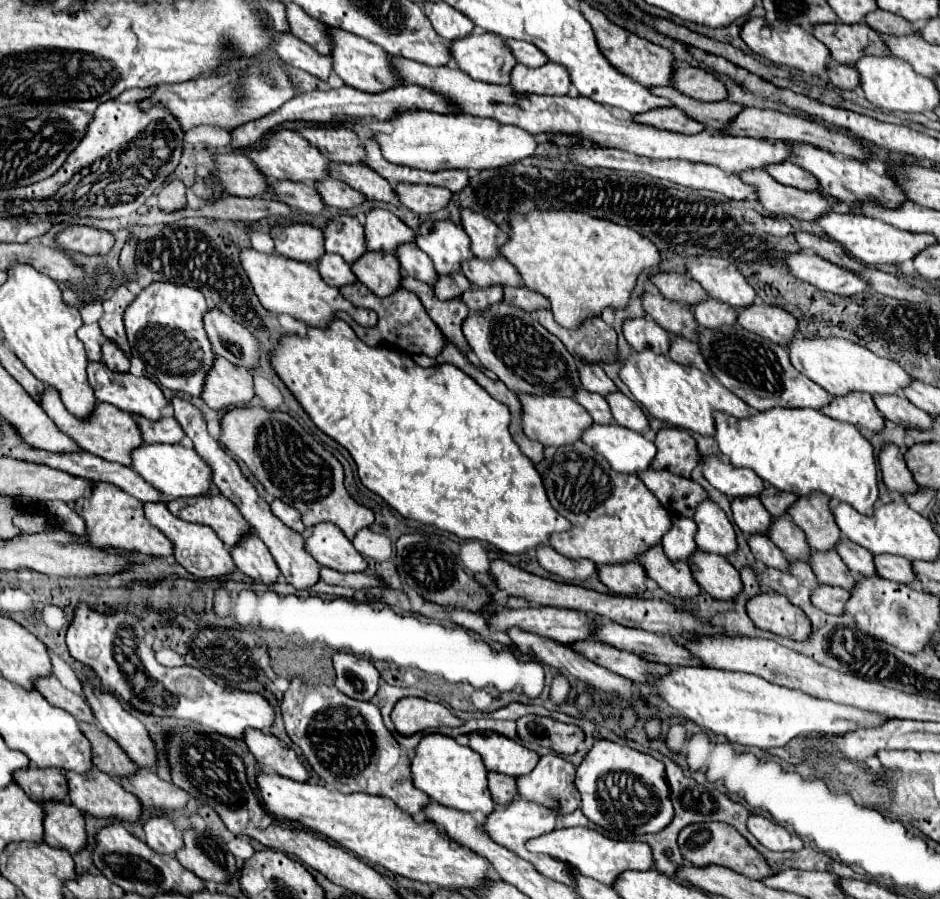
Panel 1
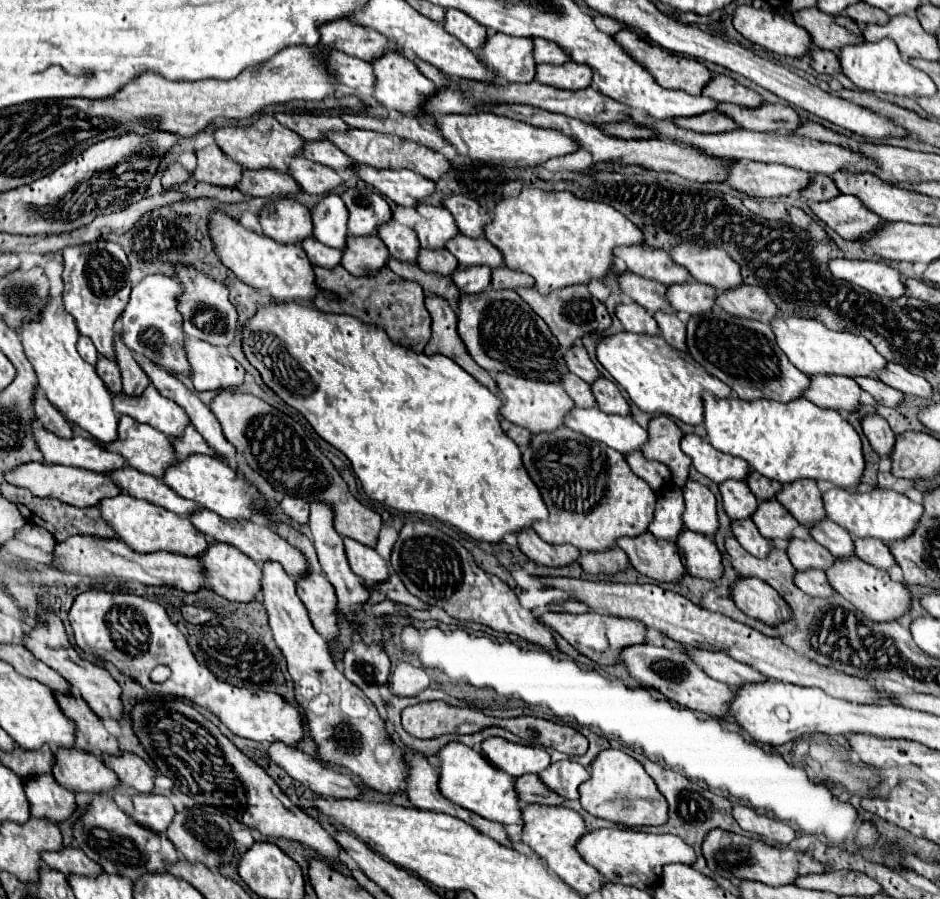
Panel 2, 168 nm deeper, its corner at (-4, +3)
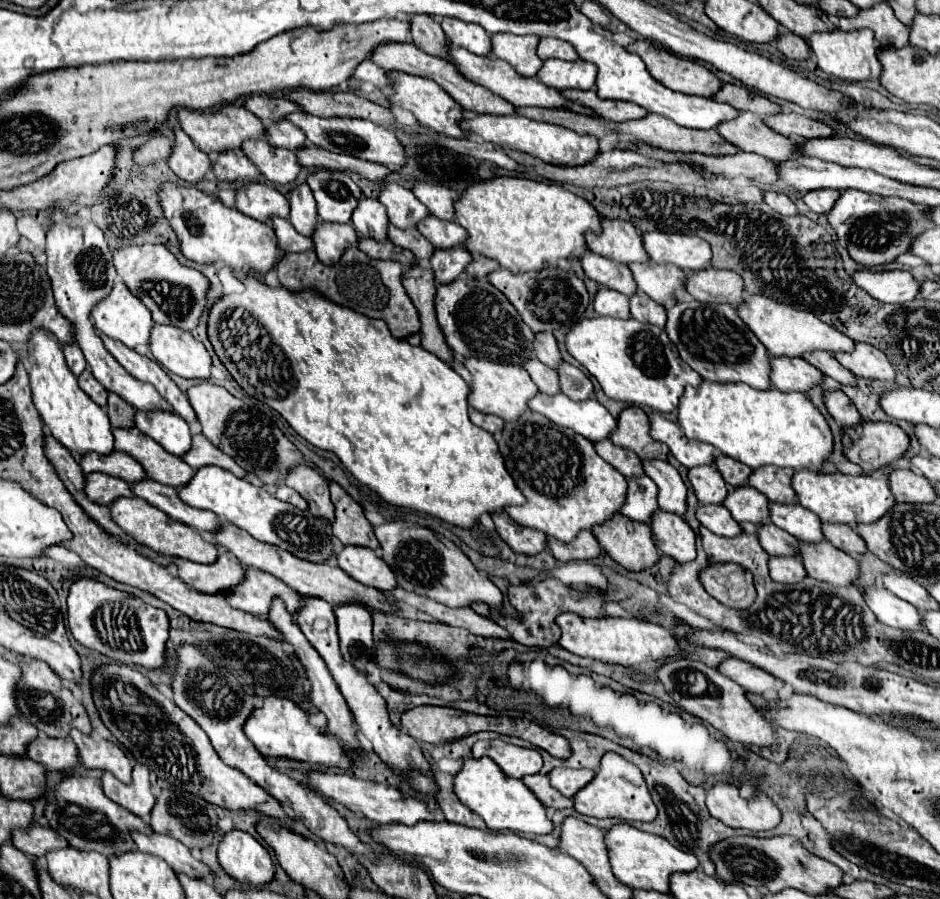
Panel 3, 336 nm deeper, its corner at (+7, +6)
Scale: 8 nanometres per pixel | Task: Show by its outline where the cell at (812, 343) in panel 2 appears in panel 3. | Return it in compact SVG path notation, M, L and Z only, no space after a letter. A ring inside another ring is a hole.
M749 295L747 299L743 299L741 305L737 305L735 311L743 319L743 323L755 333L755 337L765 345L765 349L771 357L775 357L775 355L801 357L801 353L815 351L815 349L821 349L827 353L853 349L853 341L847 335L843 335L835 327L823 323L813 313L801 311L793 305L779 303L767 295Z

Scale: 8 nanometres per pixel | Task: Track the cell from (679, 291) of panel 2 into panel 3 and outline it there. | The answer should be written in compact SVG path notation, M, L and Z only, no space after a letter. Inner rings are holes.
M631 263L629 265L639 291L647 293L653 301L665 303L673 297L673 291L685 287L685 271L671 263Z

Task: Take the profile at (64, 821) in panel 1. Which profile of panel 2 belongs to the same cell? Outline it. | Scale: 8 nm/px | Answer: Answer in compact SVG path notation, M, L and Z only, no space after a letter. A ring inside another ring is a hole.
M40 776L40 780L28 780L24 788L34 818L62 824L76 810L74 794L64 786L56 784L54 776Z

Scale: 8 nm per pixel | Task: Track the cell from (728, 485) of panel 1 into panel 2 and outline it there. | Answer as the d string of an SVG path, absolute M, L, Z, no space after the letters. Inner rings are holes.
M686 434L680 446L692 458L694 468L716 484L722 484L726 480L746 480L750 474L750 468L748 464L744 464L744 460L716 452L716 448L712 448L712 444L708 444L700 436Z

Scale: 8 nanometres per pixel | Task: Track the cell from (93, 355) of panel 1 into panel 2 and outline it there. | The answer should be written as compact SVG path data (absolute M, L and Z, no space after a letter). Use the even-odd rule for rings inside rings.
M80 336L80 340L78 340L78 352L80 352L80 356L82 356L88 364L96 366L98 354L96 354L96 348L94 348L94 344L92 344L92 340L90 340L88 336Z

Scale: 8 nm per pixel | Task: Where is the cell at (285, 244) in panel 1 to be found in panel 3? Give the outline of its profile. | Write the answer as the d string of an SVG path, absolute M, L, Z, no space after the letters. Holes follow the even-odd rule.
M249 183L235 191L235 207L259 221L269 221L269 217L289 217L287 199L267 183Z

